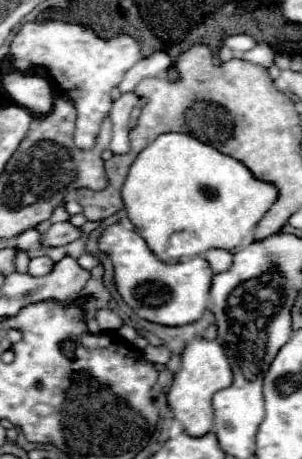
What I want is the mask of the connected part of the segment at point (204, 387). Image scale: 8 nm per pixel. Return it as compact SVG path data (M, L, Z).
M193 336L181 354L181 370L175 374L171 390L167 394L167 402L175 420L183 424L189 436L203 436L213 428L211 396L217 390L227 388L231 380L233 374L223 346L217 340L205 340L201 336Z

